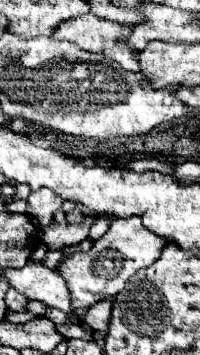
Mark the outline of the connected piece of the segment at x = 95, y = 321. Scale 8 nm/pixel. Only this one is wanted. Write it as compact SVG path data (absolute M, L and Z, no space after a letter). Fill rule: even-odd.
M98 301L94 303L94 307L88 307L82 321L94 329L94 331L100 331L100 333L106 333L108 329L108 323L110 323L110 309L112 309L112 301Z

